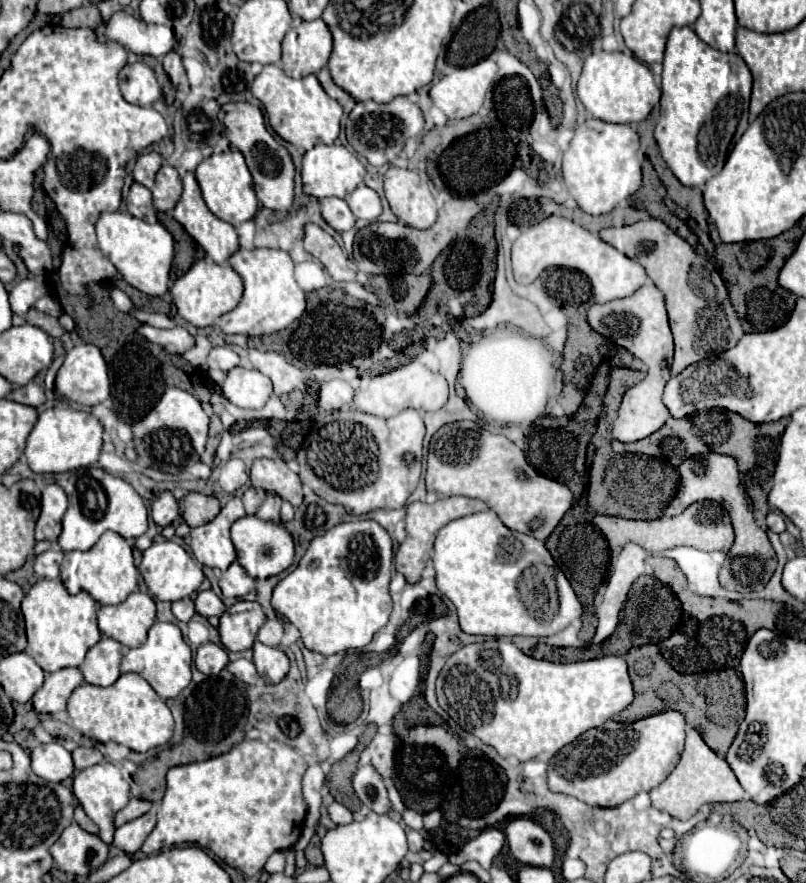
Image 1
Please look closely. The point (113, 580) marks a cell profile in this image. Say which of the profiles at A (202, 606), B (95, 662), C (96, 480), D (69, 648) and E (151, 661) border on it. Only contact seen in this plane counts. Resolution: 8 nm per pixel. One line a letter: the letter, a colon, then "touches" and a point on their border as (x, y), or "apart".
A: apart
B: apart
C: touches (99, 538)
D: touches (72, 592)
E: apart

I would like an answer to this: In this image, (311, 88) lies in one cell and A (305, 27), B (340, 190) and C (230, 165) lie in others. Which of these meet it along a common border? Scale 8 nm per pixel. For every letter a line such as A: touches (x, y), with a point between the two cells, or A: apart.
A: touches (292, 76)
B: touches (320, 143)
C: apart

